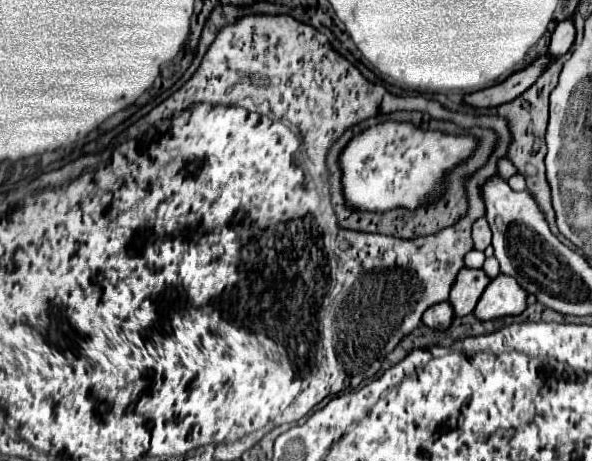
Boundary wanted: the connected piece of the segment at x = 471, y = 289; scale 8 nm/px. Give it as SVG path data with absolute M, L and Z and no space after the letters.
M463 268L459 272L459 276L451 288L451 296L449 296L455 316L471 314L489 282L491 282L491 278L483 270Z

